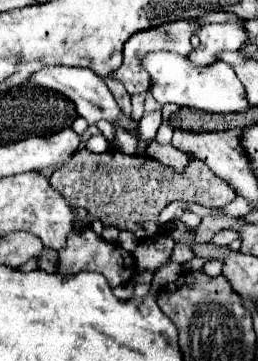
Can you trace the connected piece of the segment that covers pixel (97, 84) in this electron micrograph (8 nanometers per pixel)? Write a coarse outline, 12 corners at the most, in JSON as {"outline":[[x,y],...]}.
{"outline":[[44,67],[30,81],[66,95],[90,125],[140,137],[90,69]]}

